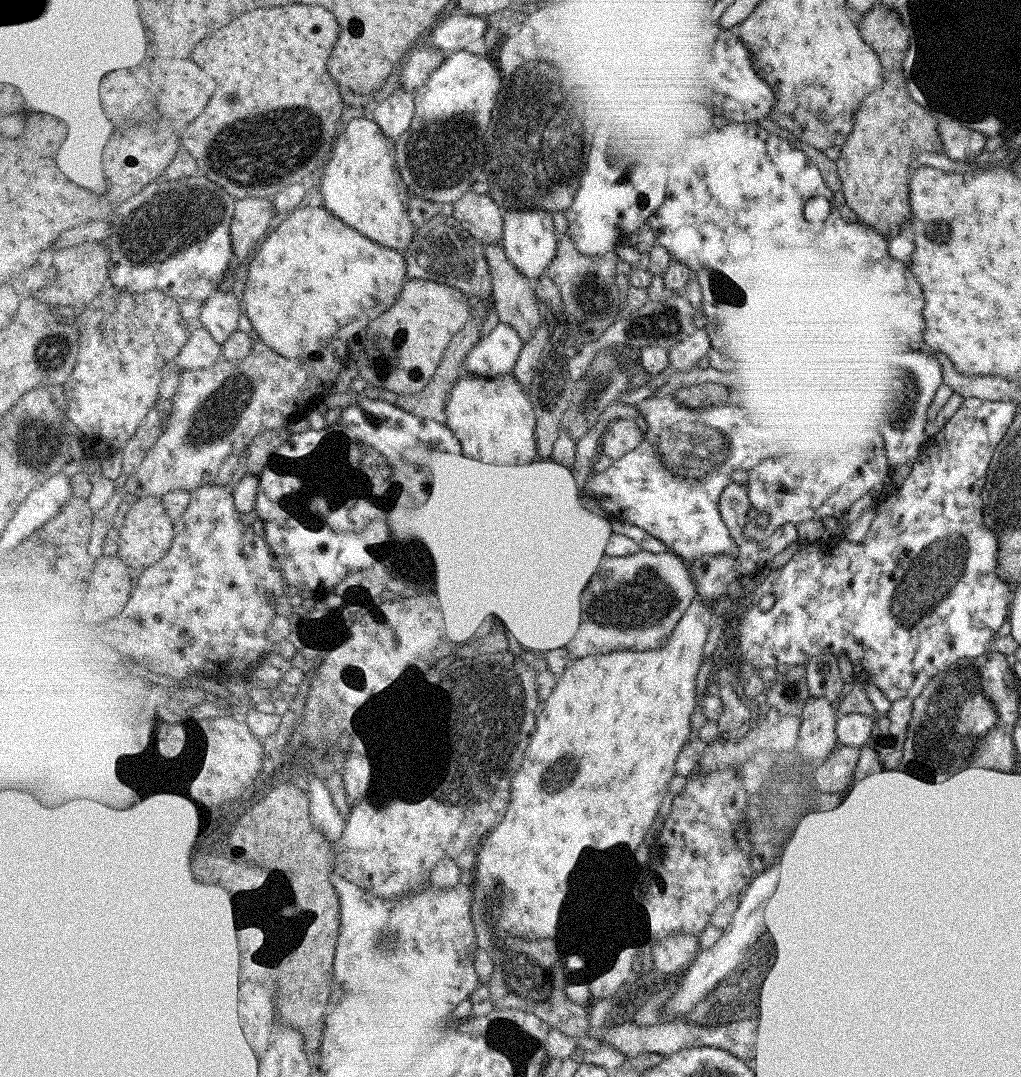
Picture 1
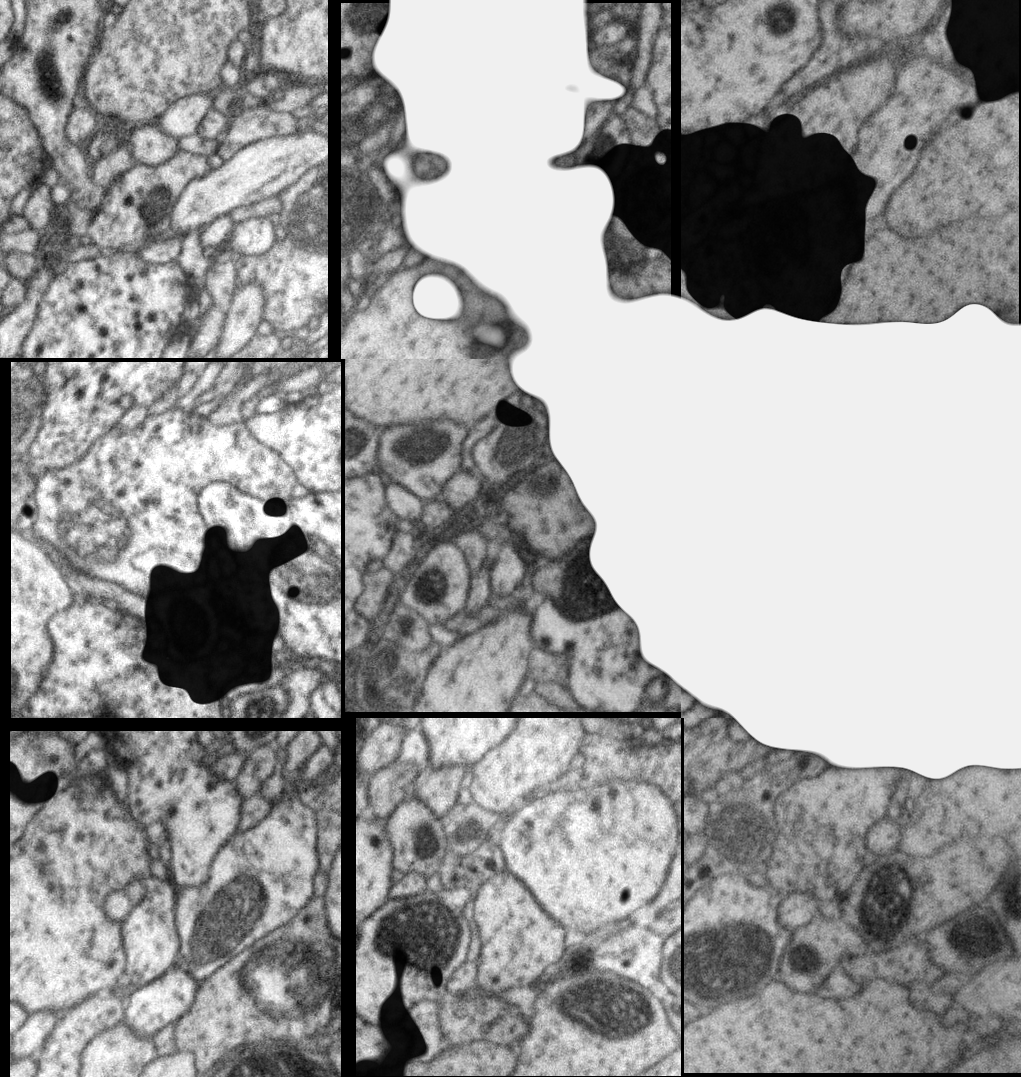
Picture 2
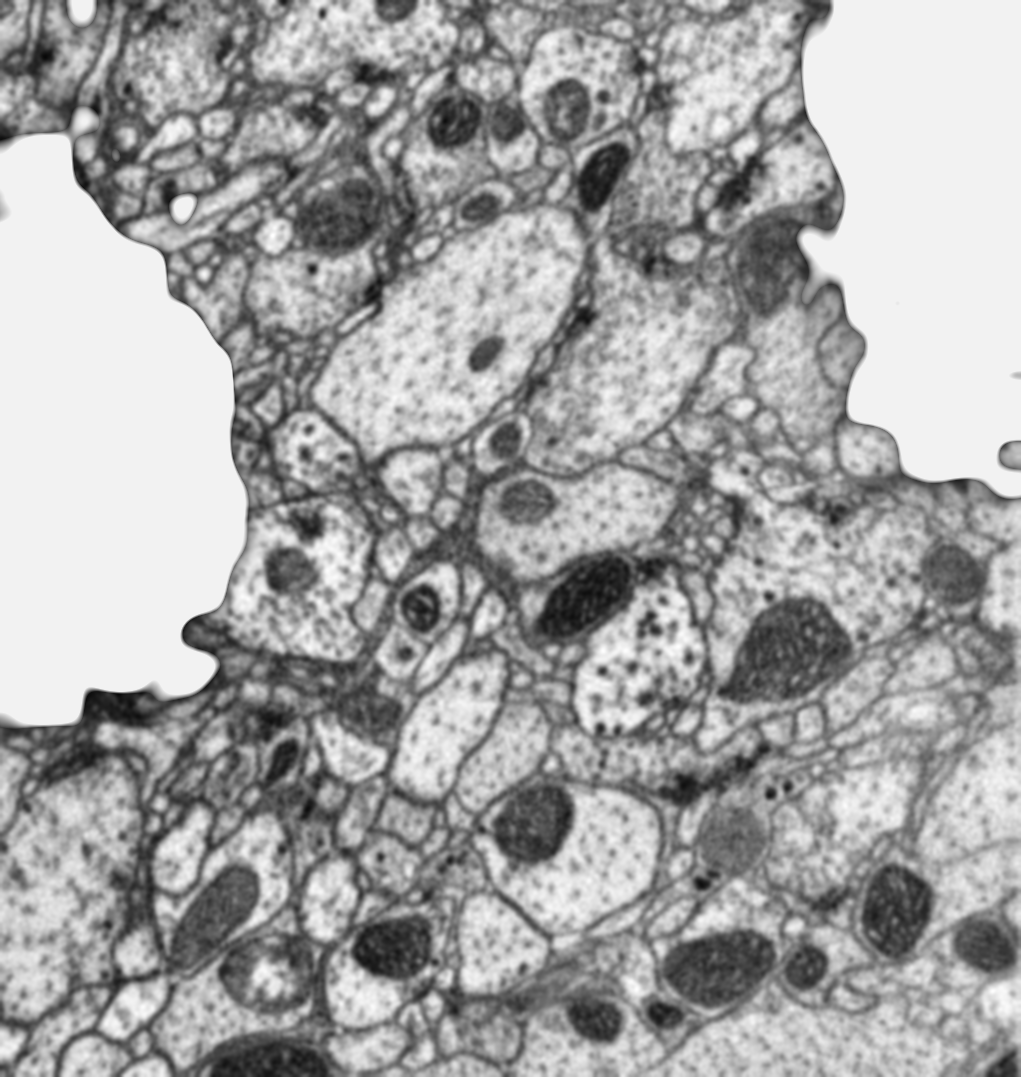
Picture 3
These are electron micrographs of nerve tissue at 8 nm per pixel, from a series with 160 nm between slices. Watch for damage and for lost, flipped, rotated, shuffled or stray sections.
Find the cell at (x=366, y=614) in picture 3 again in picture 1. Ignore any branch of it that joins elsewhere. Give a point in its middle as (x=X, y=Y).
(x=620, y=437)

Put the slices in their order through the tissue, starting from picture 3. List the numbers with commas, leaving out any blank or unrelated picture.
3, 2, 1

